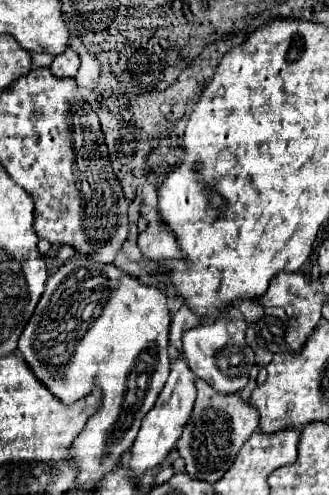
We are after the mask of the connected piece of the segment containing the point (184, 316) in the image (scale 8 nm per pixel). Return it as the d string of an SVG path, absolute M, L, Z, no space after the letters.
M182 303L180 311L172 317L172 325L170 325L170 343L174 343L174 345L180 349L180 347L182 347L182 343L180 343L182 331L184 331L184 329L196 327L200 321L202 321L202 319L196 317L196 313L194 313L186 303Z

